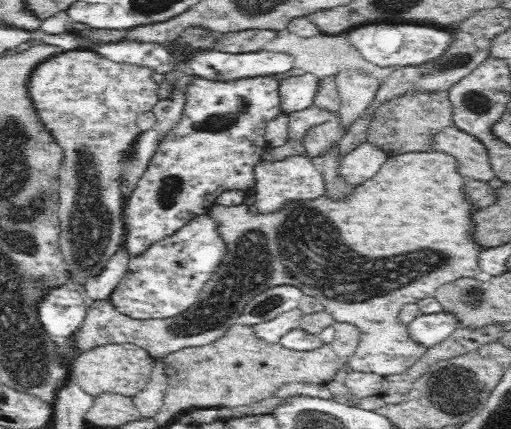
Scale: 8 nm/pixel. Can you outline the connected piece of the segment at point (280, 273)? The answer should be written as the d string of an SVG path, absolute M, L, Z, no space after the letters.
M425 151L425 152L407 152L399 155L388 156L385 163L380 167L380 170L367 181L361 182L361 185L355 185L355 191L349 195L349 197L343 198L331 198L327 194L321 195L319 198L313 200L298 200L287 201L283 203L281 209L270 210L269 213L260 213L259 209L252 209L252 206L247 206L245 203L233 206L233 207L217 207L213 205L211 212L213 218L219 222L220 236L224 238L227 244L227 255L225 261L217 268L217 271L213 273L211 279L207 281L204 288L199 292L197 301L191 308L186 309L179 315L169 318L157 318L150 320L134 320L129 316L123 315L116 310L116 307L112 304L110 298L89 301L88 310L85 319L82 321L80 328L76 331L76 346L81 352L87 351L91 348L100 345L109 344L133 344L148 351L152 357L165 357L167 353L171 353L183 348L197 347L200 345L207 345L209 342L215 341L225 333L226 329L229 329L230 325L239 323L241 313L245 304L251 301L256 295L263 293L266 289L275 286L295 286L298 287L304 295L311 295L315 297L317 301L321 301L325 310L333 315L333 321L339 321L342 324L351 324L353 327L359 328L359 335L357 347L355 353L345 363L351 371L365 371L371 373L377 373L377 375L397 375L397 373L403 373L408 371L408 368L412 366L416 361L421 359L425 354L427 347L417 343L409 333L408 326L405 323L399 321L399 311L401 307L405 307L407 304L417 303L425 297L435 297L437 289L442 285L451 283L461 278L475 278L481 273L481 268L477 264L477 255L481 253L483 247L473 243L473 240L469 239L469 213L474 211L475 207L469 205L464 201L464 195L461 193L461 185L467 180L459 172L457 172L457 160L453 159L450 155L438 151Z

